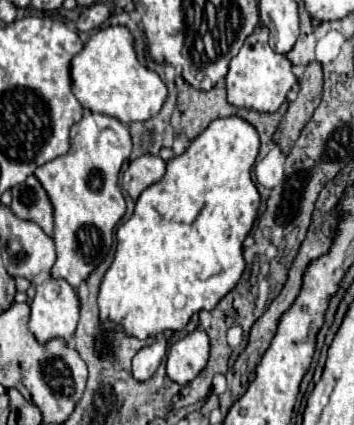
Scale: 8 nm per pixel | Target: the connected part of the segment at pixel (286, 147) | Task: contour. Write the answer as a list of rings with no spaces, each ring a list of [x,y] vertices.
[[[317,61],[309,63],[303,71],[303,79],[299,81],[299,95],[293,103],[289,103],[289,109],[275,133],[275,143],[281,145],[283,153],[289,153],[295,139],[299,137],[301,129],[311,119],[313,111],[321,103],[321,91],[323,91],[323,71]]]

